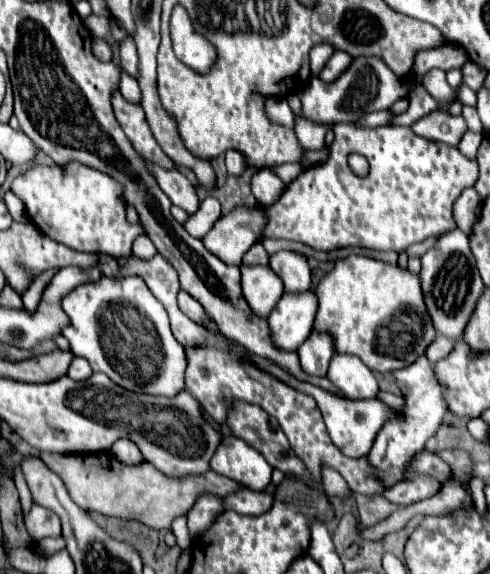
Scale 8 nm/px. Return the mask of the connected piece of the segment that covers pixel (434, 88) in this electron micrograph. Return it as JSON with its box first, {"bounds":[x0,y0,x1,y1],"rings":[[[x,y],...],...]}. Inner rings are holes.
{"bounds":[423,68,455,113],"rings":[[[437,68],[429,70],[423,76],[423,86],[439,102],[439,110],[447,113],[451,102],[453,102],[453,98],[455,98],[455,90],[449,88],[449,84],[445,80],[445,72],[443,70],[437,70]]]}

